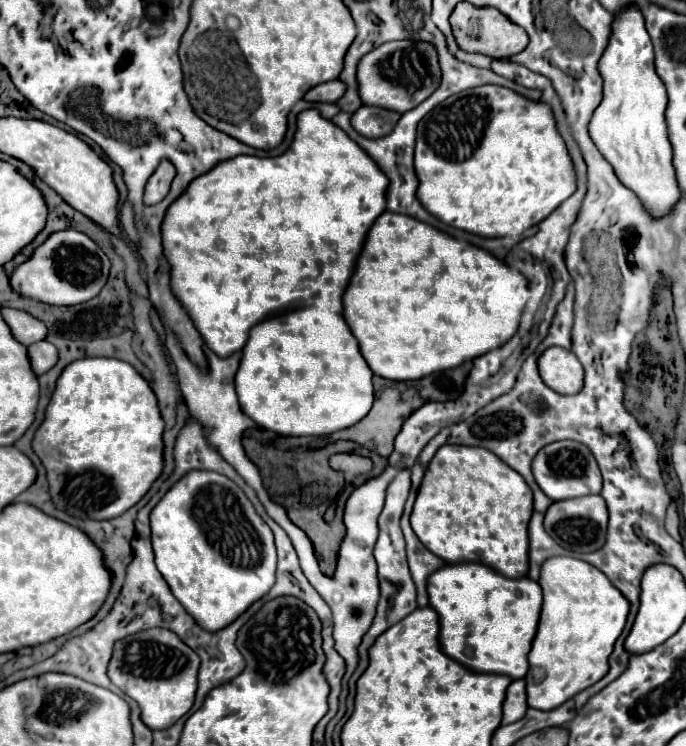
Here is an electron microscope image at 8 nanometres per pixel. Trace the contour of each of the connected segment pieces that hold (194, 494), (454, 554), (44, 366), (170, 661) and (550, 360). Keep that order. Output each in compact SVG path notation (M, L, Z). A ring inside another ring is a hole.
M210 470L186 472L150 512L152 548L156 566L178 602L204 630L220 630L234 622L254 600L262 598L276 582L276 548L272 530L256 514L252 502L230 478Z
M444 444L424 472L418 498L410 514L410 526L418 540L438 558L454 564L460 560L482 562L506 578L522 578L528 572L528 520L532 516L532 490L524 478L506 466L496 454L474 448Z
M42 340L42 342L36 342L32 346L28 346L28 358L30 358L30 366L32 366L32 372L34 374L44 374L48 368L52 368L58 360L58 352L56 348Z
M150 628L114 644L108 678L126 696L138 702L140 718L150 730L164 730L182 718L194 704L200 658L172 630Z
M552 346L538 358L538 370L542 380L560 394L576 394L584 382L584 370L574 352Z

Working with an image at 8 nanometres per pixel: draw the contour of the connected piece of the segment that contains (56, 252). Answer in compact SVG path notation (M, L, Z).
M60 230L50 234L32 256L14 268L10 286L16 294L38 300L50 306L74 306L94 298L108 280L110 260L106 254L82 232Z

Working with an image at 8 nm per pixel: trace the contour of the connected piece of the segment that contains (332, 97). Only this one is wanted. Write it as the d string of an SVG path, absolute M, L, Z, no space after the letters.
M330 80L330 82L310 88L304 94L304 100L308 100L308 102L336 102L344 94L344 90L346 90L346 86L340 80Z

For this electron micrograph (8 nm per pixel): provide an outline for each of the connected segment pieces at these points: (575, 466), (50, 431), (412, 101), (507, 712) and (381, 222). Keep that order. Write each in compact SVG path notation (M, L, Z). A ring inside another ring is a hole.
M562 440L562 442L552 442L544 446L532 462L532 474L538 486L542 488L542 492L550 500L566 500L574 496L600 494L602 490L602 476L600 476L596 458L588 450L588 446L574 440Z
M84 358L68 364L56 380L44 420L34 434L32 450L46 468L48 494L58 510L76 518L108 520L134 506L160 476L162 432L164 422L158 412L156 396L128 362L116 358Z
M386 42L360 60L356 80L358 96L364 106L378 106L402 114L418 106L440 84L438 56L436 50L432 50L432 46L428 46L426 42Z
M512 680L512 684L506 690L504 700L504 718L502 724L512 724L520 720L528 710L526 704L526 682L524 680Z
M384 212L370 226L354 274L342 296L344 320L376 376L388 380L418 380L436 370L456 368L466 360L502 346L520 322L524 290L526 278L492 254L450 238L416 218Z

